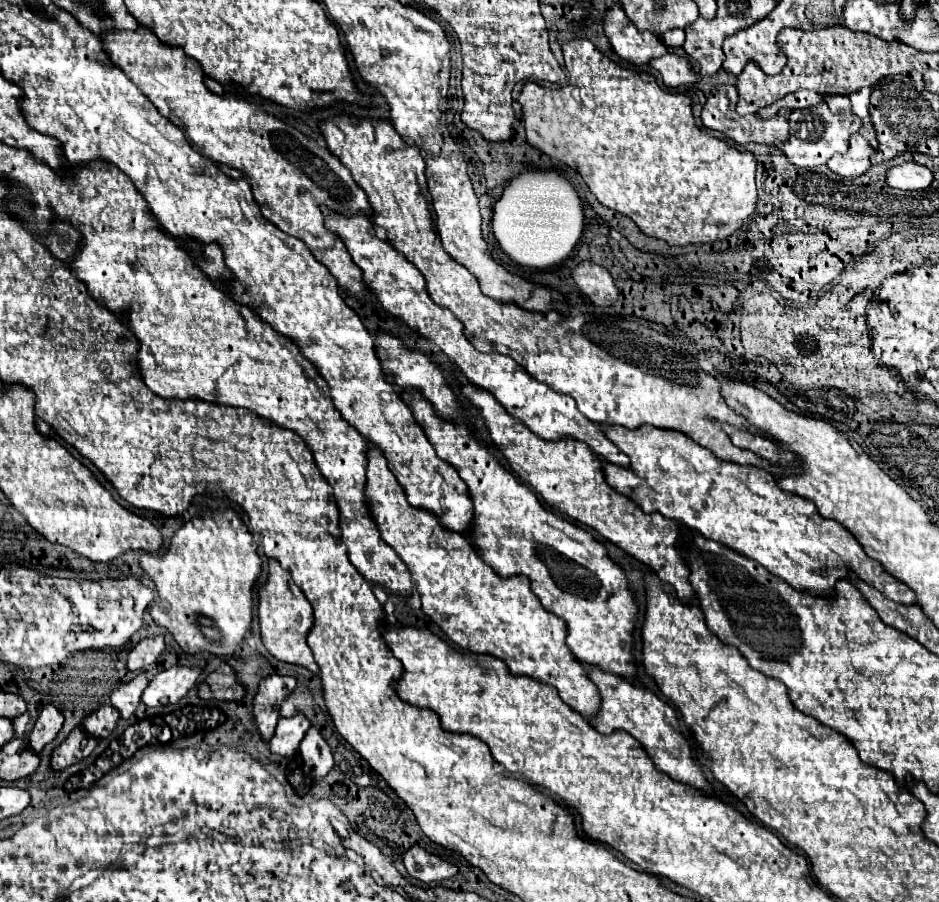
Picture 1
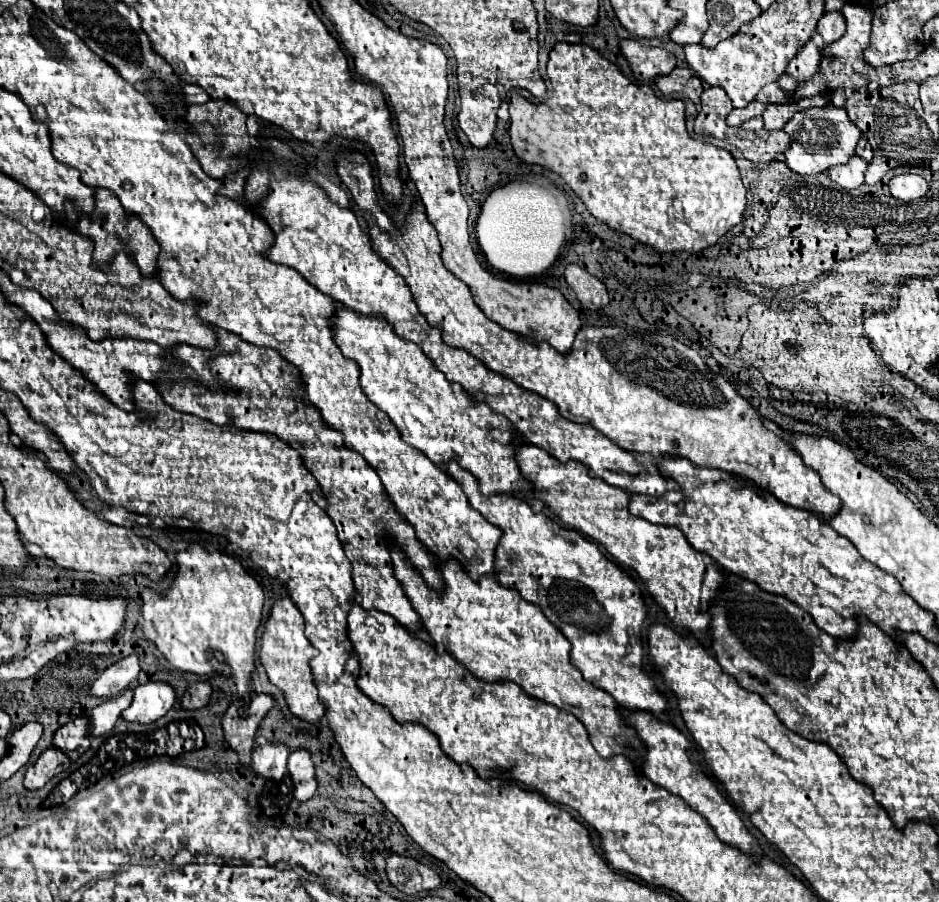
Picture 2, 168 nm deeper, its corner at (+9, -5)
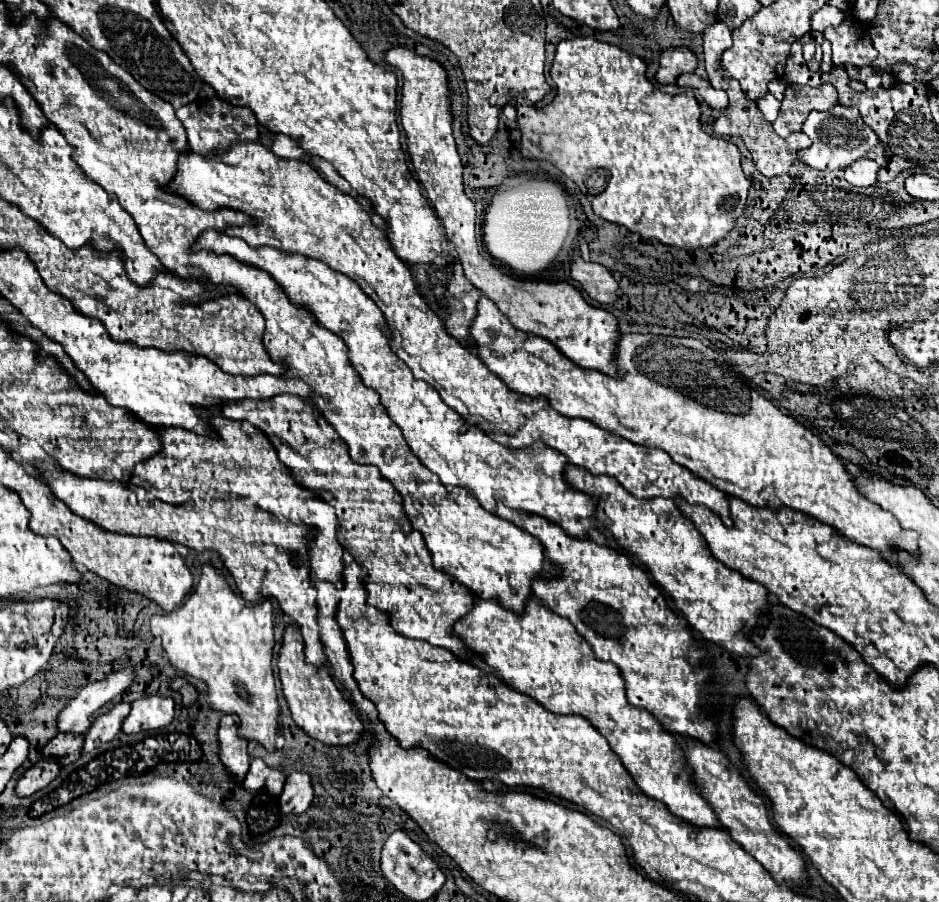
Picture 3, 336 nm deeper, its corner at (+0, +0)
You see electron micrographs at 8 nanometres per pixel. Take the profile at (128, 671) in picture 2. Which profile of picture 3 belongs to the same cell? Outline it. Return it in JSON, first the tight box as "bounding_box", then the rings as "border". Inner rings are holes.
{"bounding_box":[56,669,134,735],"border":[[[122,669],[110,673],[106,679],[90,683],[80,689],[80,693],[60,711],[56,727],[60,733],[84,735],[92,727],[94,715],[100,707],[110,703],[116,695],[122,695],[134,681],[134,669]]]}

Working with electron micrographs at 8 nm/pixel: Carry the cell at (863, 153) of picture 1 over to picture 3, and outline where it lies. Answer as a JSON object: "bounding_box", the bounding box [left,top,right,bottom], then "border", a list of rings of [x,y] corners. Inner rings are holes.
{"bounding_box":[844,159,878,187],"border":[[[860,159],[860,161],[854,161],[848,169],[844,169],[844,173],[846,173],[846,181],[850,185],[870,187],[876,183],[878,165],[872,159]]]}

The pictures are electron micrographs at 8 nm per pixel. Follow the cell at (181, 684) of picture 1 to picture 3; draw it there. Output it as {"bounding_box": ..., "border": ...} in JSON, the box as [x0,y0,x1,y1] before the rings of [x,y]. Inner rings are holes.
{"bounding_box":[122,695,174,735],"border":[[[150,695],[132,703],[130,715],[122,725],[122,731],[126,735],[136,735],[140,731],[156,731],[170,725],[172,719],[174,719],[172,697]]]}

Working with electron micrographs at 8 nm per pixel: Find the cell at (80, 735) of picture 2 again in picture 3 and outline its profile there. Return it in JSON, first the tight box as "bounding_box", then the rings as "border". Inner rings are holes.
{"bounding_box":[42,733,84,767],"border":[[[58,733],[54,739],[50,739],[44,747],[42,747],[42,757],[54,757],[58,759],[58,763],[62,767],[74,763],[76,759],[80,759],[80,751],[82,751],[84,739],[82,735],[72,735],[72,733]]]}

